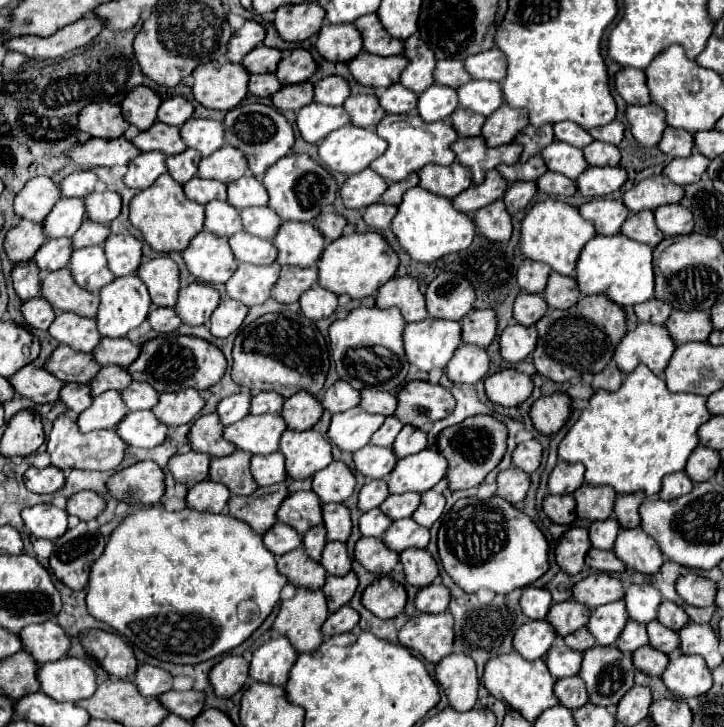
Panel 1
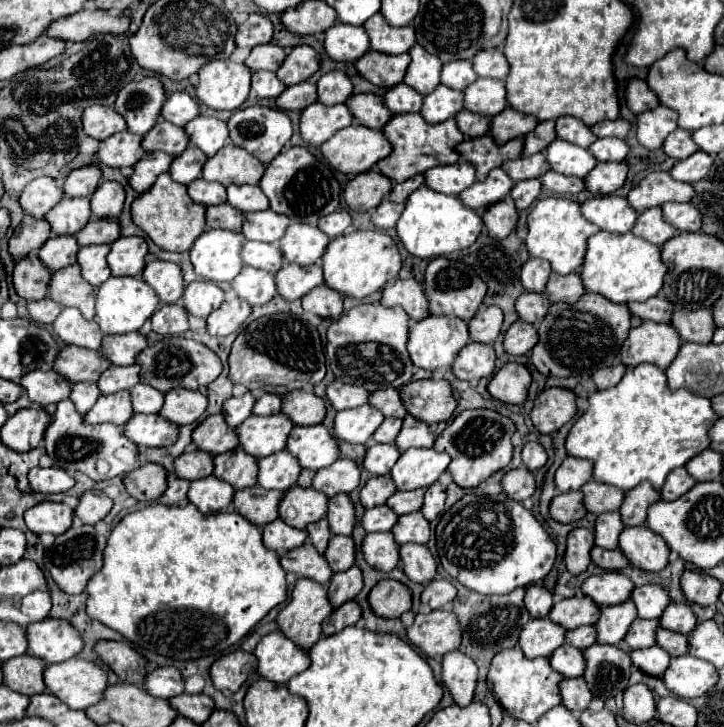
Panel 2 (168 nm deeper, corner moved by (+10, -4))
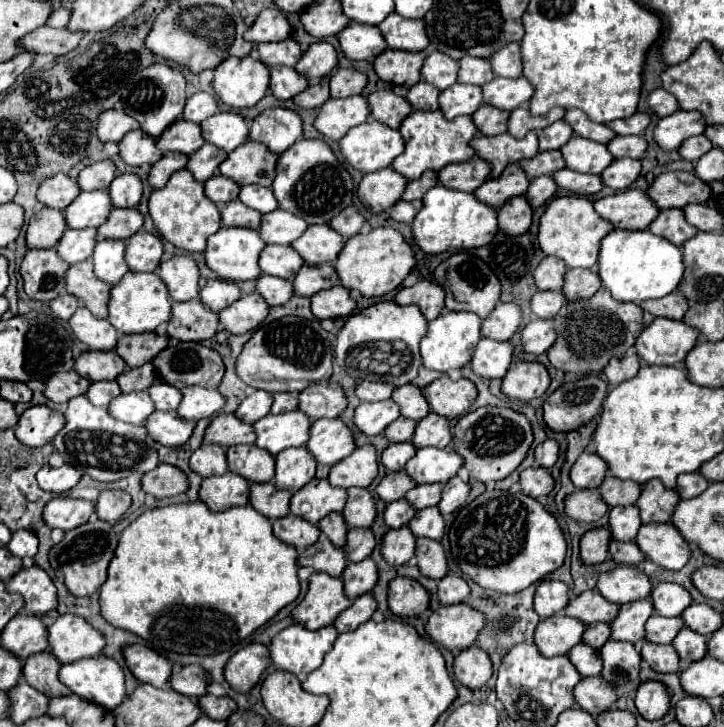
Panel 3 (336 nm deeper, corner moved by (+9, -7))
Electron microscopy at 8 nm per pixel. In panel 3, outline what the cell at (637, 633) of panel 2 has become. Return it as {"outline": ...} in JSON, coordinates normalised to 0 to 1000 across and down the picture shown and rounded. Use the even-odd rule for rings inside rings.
{"outline":[[[902,845],[894,858],[891,858],[891,880],[905,883],[905,886],[927,886],[930,878],[938,872],[938,867],[946,861],[941,847],[932,850],[919,850],[910,845]]]}

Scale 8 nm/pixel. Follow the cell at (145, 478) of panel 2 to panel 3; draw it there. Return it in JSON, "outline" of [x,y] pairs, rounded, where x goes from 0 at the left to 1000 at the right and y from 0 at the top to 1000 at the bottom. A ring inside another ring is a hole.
{"outline":[[[220,638],[198,655],[198,674],[214,685],[236,685],[258,677],[258,652],[236,638]]]}

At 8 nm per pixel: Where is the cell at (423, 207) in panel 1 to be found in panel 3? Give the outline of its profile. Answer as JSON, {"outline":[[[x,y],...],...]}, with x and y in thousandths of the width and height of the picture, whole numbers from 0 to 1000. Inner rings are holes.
{"outline":[[[615,256],[595,259],[584,272],[584,289],[570,303],[573,336],[590,349],[606,349],[617,344],[653,344],[673,338],[686,322],[686,286],[662,278],[656,267],[623,261]]]}

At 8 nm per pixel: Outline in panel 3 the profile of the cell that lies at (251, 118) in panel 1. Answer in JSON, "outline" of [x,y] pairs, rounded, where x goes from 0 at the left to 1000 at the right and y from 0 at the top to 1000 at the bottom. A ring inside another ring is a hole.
{"outline":[[[399,149],[363,151],[347,171],[344,193],[363,195],[374,209],[391,212],[419,187],[419,165]]]}

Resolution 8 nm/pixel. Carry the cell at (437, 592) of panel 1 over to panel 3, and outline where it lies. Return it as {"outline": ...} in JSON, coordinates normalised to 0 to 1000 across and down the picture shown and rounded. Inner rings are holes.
{"outline":[[[617,790],[615,795],[609,795],[604,809],[606,809],[606,825],[609,825],[609,831],[640,828],[648,820],[648,814],[651,814],[645,801],[642,801],[642,795],[637,795],[631,790]]]}

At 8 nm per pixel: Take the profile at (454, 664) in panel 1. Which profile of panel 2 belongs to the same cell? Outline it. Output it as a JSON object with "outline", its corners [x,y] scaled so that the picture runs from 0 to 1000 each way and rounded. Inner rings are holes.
{"outline":[[[635,895],[616,898],[610,906],[608,931],[610,931],[610,942],[622,950],[633,972],[649,970],[660,931],[660,917],[649,904],[638,901]]]}

